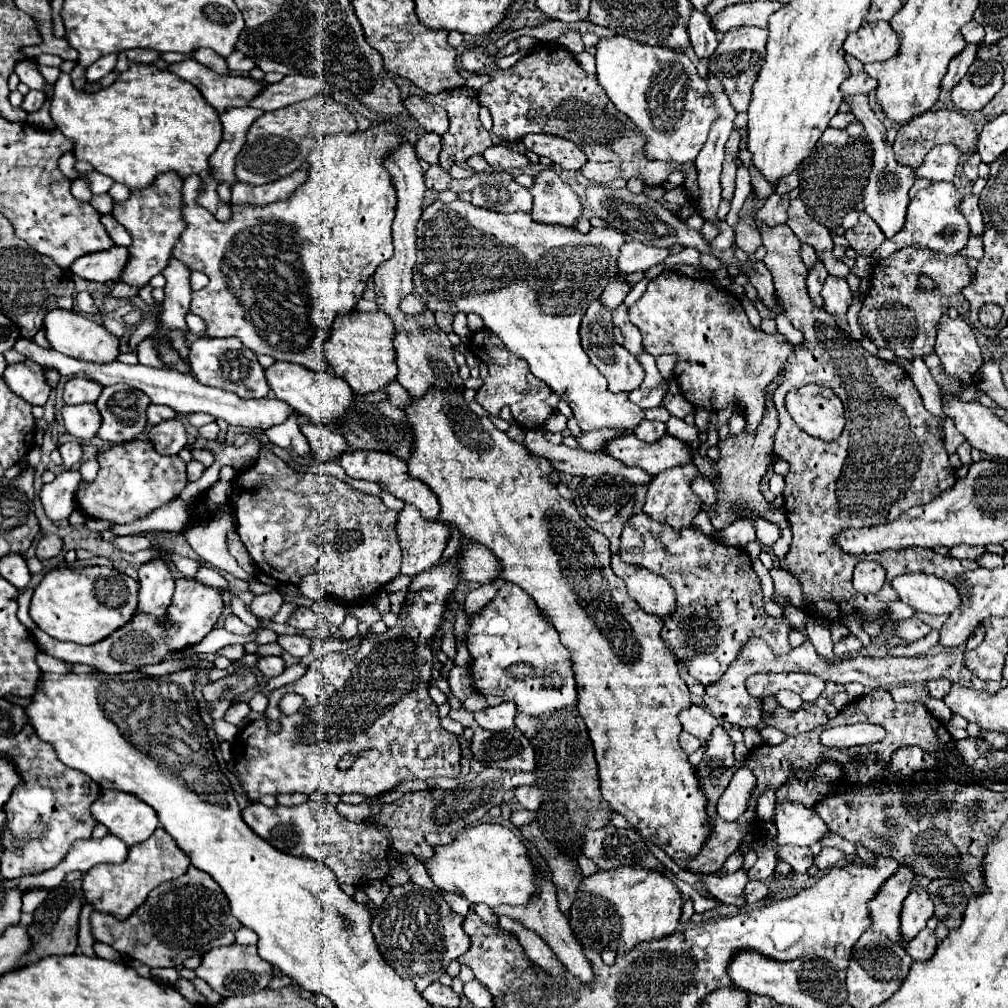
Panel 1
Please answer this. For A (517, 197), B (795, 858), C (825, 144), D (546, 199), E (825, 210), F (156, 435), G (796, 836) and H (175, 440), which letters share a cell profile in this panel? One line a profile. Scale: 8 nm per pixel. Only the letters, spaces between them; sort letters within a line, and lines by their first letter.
A
B
C E
D
F H
G

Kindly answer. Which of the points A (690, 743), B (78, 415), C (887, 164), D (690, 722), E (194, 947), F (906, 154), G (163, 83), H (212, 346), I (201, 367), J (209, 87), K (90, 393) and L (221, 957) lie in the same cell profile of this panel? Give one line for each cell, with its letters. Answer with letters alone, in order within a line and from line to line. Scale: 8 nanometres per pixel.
A
B
C
D
E
F
G
H I
J
K
L

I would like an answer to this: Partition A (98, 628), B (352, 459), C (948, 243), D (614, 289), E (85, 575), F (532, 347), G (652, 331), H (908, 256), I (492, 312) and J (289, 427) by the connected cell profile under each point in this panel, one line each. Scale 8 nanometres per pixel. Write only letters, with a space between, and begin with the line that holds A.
A E
B
C
D
F I
G
H
J

